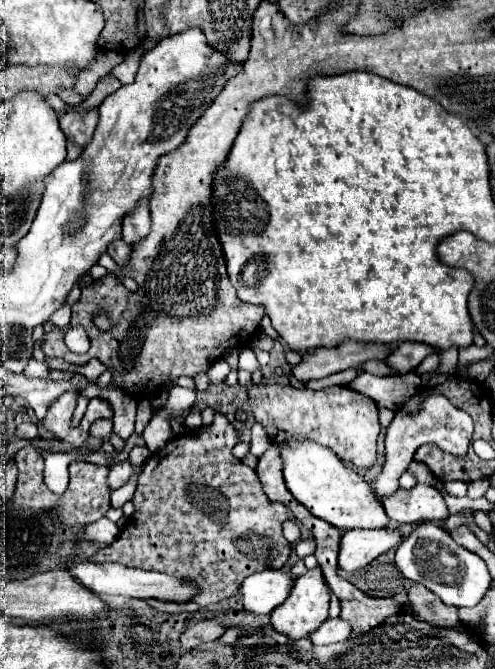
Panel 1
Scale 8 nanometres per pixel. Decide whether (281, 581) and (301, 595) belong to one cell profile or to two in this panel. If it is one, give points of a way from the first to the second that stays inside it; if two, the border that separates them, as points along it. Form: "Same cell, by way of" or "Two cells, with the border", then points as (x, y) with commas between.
Two cells, with the border (270, 615), (277, 607), (285, 604), (294, 587), (295, 578)

